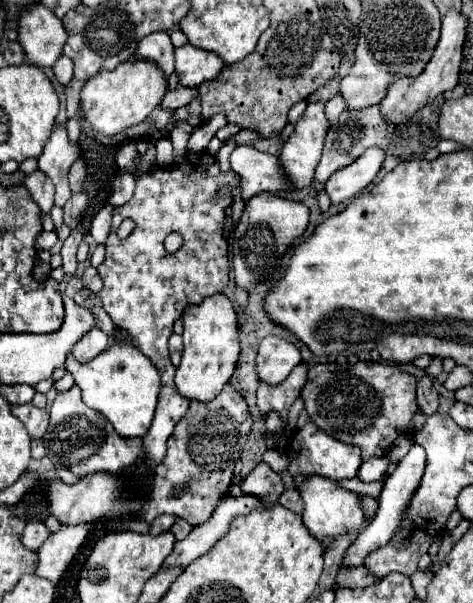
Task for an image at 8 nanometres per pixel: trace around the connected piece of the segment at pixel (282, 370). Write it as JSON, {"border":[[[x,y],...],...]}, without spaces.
{"border":[[[268,335],[260,341],[260,349],[256,355],[256,371],[260,381],[268,385],[278,385],[298,363],[300,351],[292,343],[274,335]]]}

